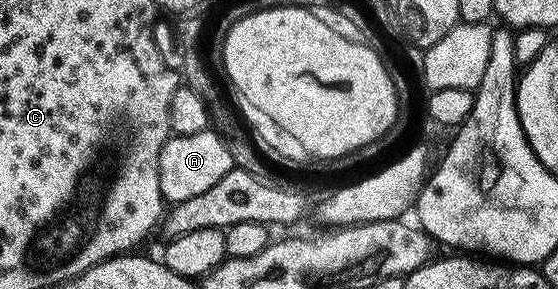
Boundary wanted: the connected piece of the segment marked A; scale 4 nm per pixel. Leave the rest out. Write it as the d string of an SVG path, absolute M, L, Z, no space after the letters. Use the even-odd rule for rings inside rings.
M211 129L195 135L174 135L160 153L160 189L167 204L177 205L208 193L212 185L224 181L230 171L235 170L234 158L226 140Z

